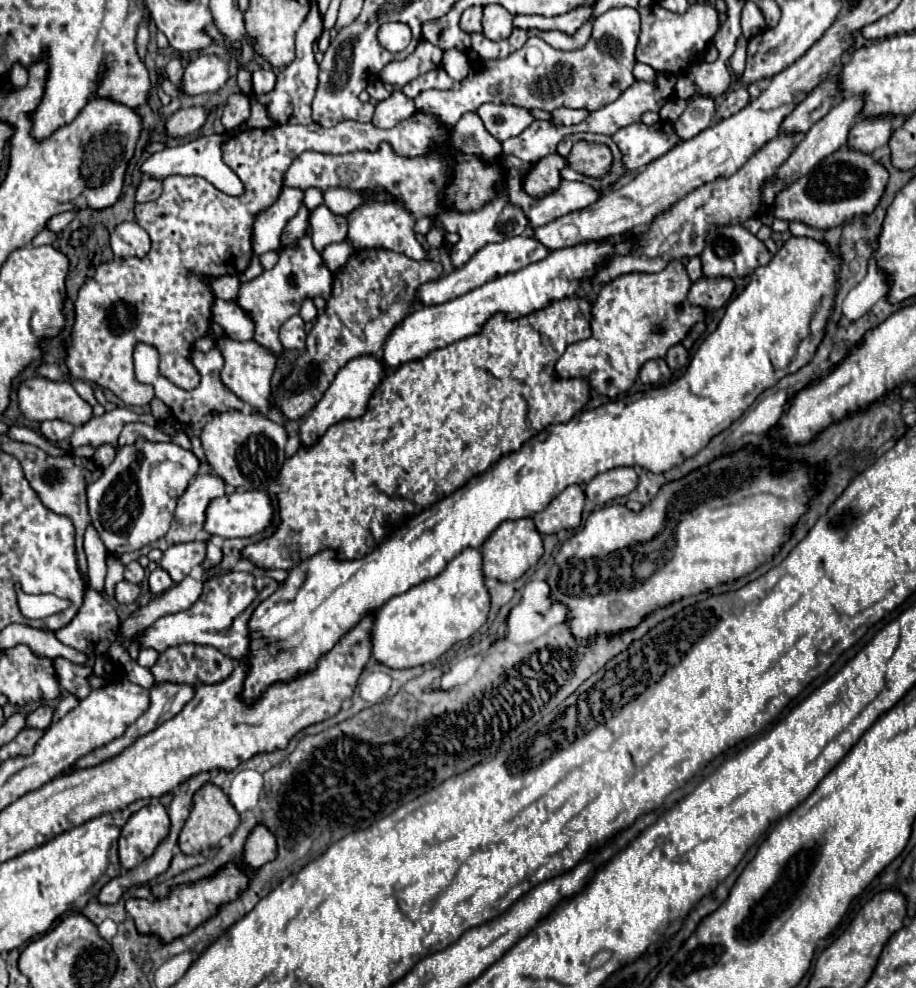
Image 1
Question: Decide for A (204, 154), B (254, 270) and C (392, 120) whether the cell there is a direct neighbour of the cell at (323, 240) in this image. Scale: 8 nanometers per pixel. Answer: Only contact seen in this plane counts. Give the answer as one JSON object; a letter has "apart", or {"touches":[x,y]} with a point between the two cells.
{"A":"apart","B":"apart","C":"apart"}

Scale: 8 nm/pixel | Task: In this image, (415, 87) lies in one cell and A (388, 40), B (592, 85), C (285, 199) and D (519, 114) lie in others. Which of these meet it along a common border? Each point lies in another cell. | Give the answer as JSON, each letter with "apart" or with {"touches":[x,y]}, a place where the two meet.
{"A":"apart","B":{"touches":[439,89]},"C":"apart","D":"apart"}

